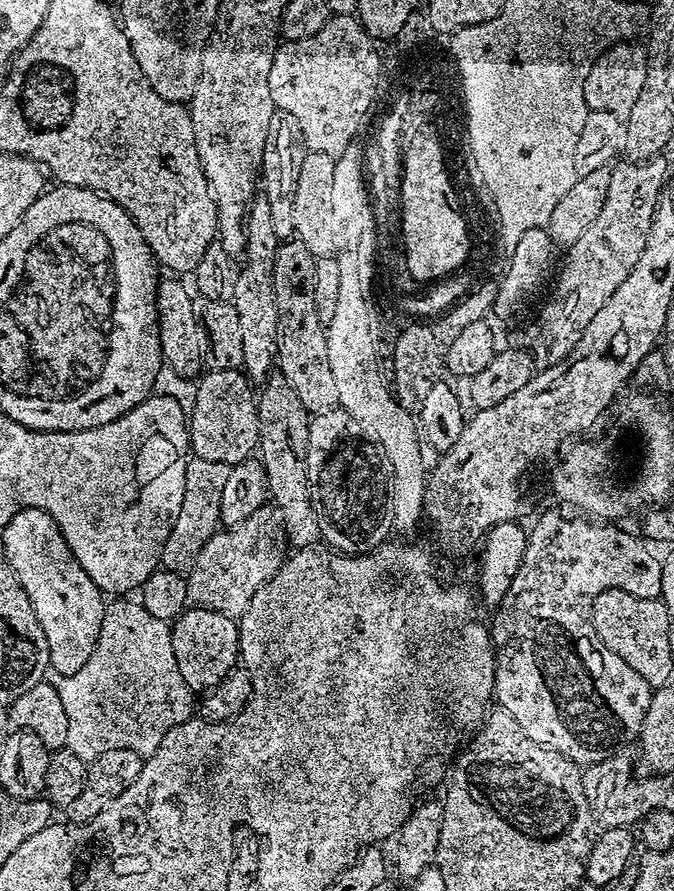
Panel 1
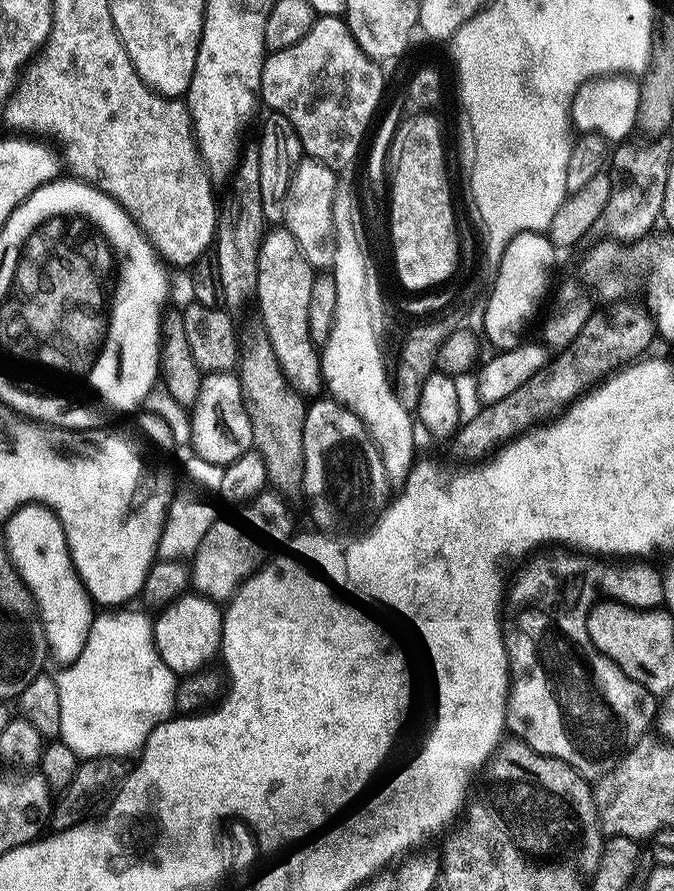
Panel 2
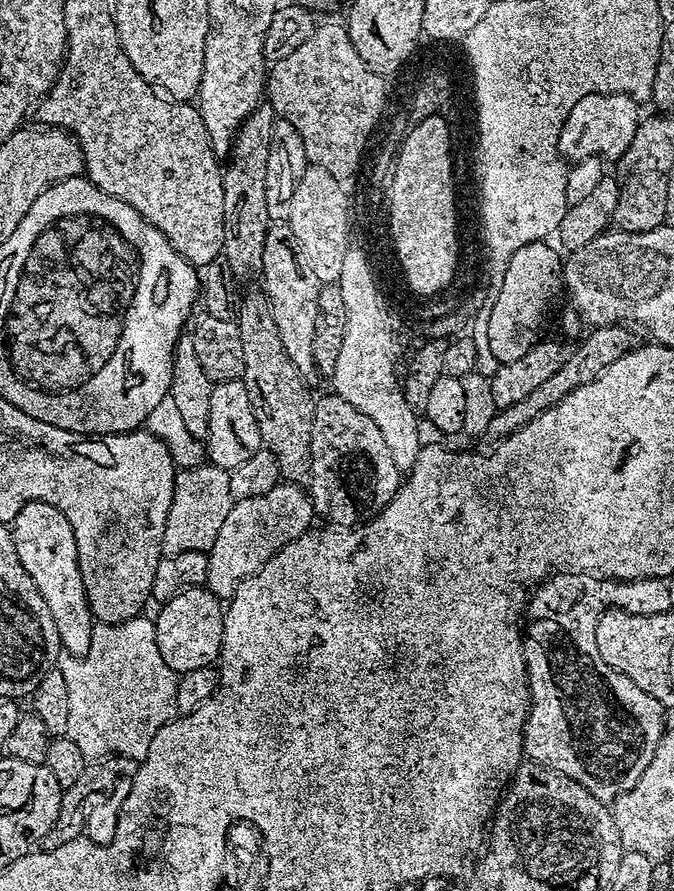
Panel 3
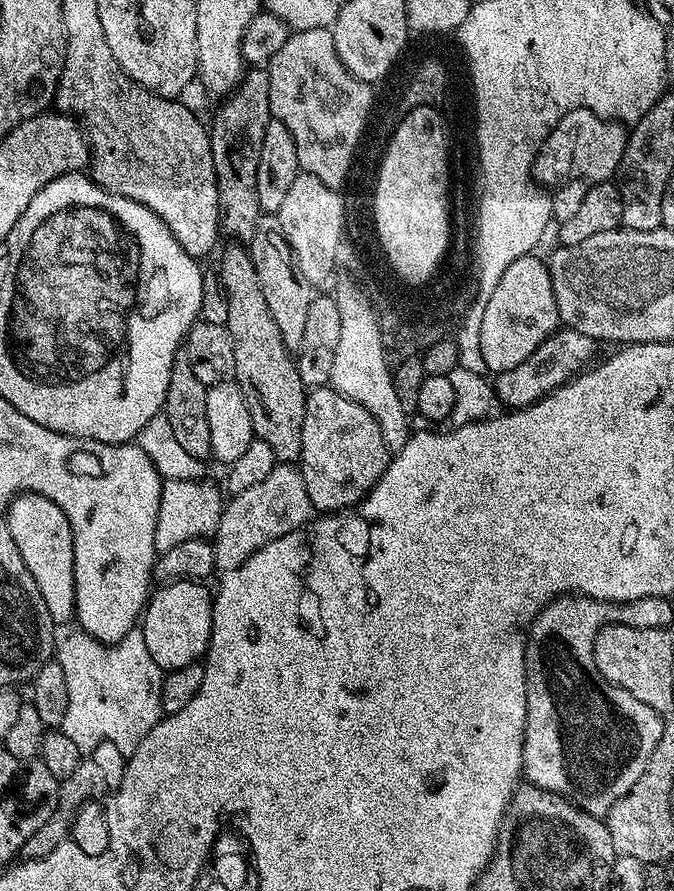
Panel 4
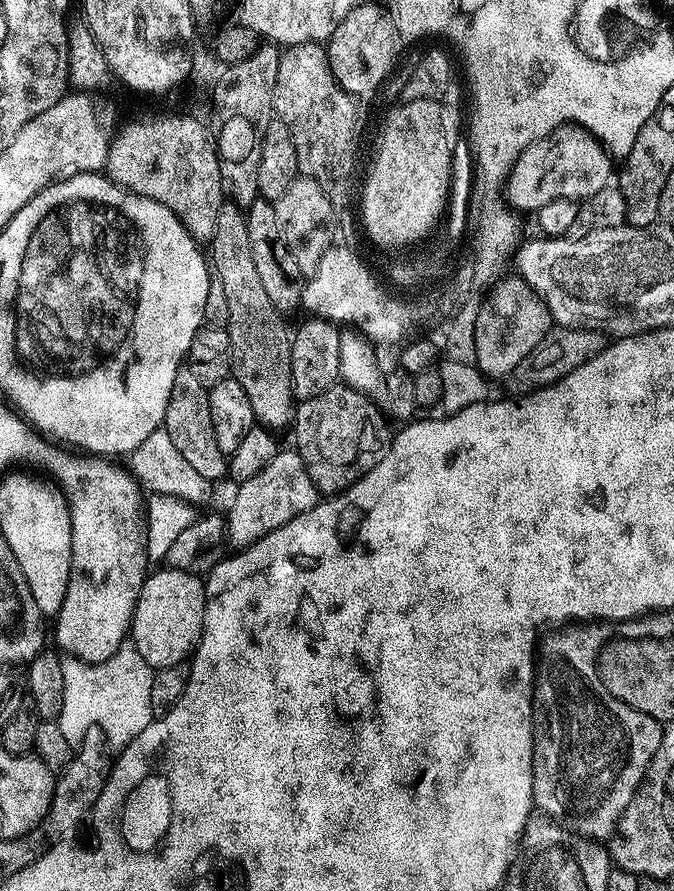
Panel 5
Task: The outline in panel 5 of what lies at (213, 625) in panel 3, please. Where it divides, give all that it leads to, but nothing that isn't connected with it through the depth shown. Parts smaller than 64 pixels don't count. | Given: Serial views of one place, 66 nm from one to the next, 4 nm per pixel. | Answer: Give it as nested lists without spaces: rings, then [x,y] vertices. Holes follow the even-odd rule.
[[[167,566],[161,569],[161,572],[153,571],[144,581],[130,629],[131,647],[136,648],[138,654],[142,654],[142,658],[146,658],[146,662],[154,670],[185,663],[195,652],[196,643],[204,633],[204,580],[194,572],[183,572]]]

